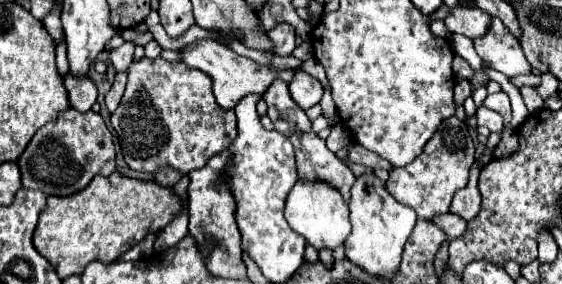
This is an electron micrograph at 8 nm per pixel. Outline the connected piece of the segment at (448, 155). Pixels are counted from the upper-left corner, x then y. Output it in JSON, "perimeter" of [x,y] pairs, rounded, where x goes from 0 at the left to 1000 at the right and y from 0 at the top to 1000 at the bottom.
{"perimeter":[[[797,412],[783,433],[776,475],[758,504],[751,546],[726,588],[698,595],[687,637],[687,665],[712,708],[740,743],[747,771],[765,778],[765,764],[797,750],[804,694],[815,665],[829,658],[833,602],[843,574],[843,504],[833,440],[815,412]]]}

